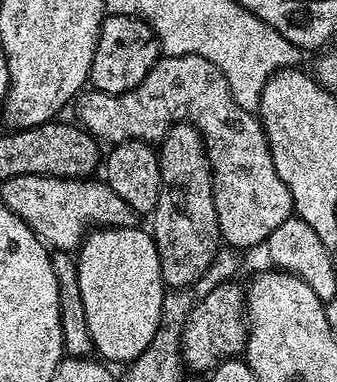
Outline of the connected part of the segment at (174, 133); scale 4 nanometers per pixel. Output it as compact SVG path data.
M179 121L165 132L159 142L159 156L161 190L159 203L155 203L151 214L151 236L159 251L161 278L170 290L193 287L207 267L211 267L222 244L213 194L213 169L201 133L188 121Z

